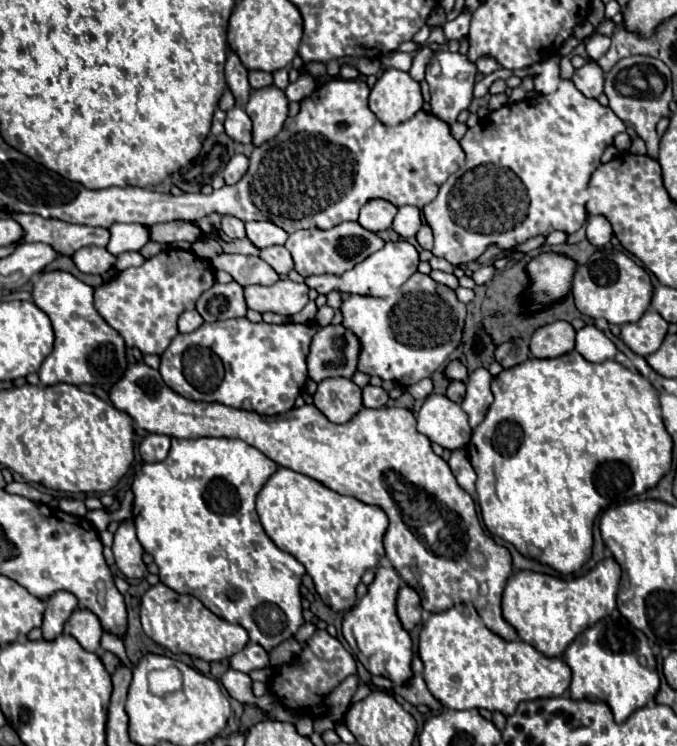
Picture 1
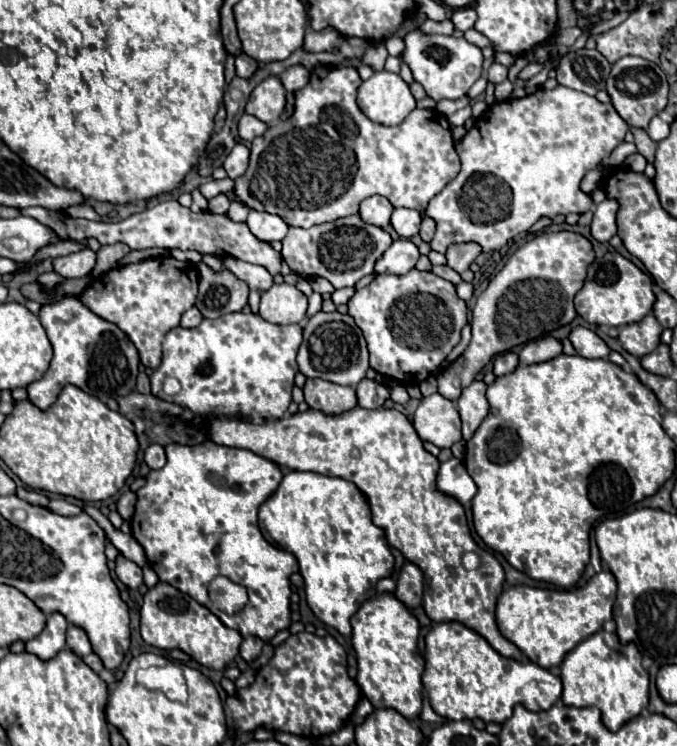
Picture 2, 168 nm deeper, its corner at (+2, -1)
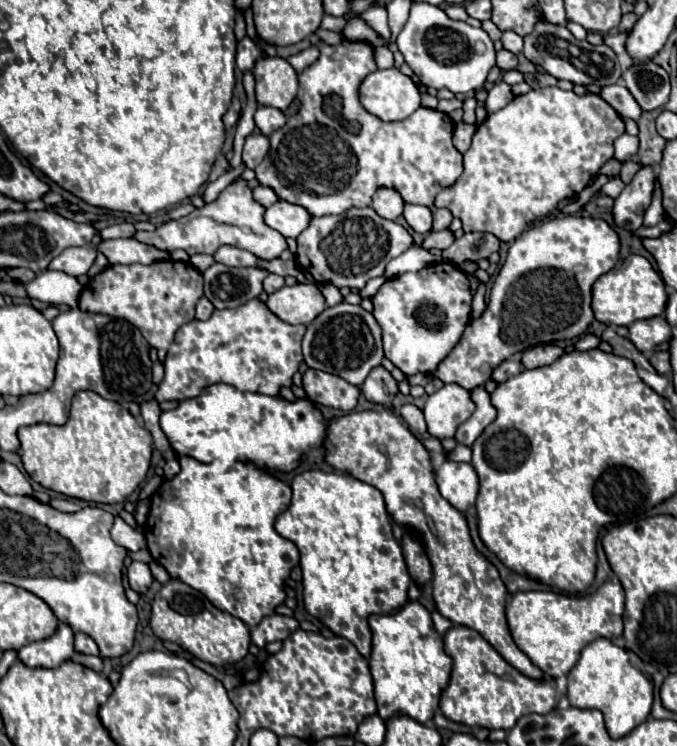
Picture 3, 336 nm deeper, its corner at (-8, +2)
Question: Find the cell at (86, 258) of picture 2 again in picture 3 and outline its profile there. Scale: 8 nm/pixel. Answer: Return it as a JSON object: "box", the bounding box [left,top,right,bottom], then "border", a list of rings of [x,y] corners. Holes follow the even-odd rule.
{"box":[50,246,96,276],"border":[[[82,246],[82,248],[66,248],[60,256],[56,256],[50,262],[50,270],[60,270],[70,276],[82,276],[90,270],[90,266],[96,260],[96,250],[92,246]]]}

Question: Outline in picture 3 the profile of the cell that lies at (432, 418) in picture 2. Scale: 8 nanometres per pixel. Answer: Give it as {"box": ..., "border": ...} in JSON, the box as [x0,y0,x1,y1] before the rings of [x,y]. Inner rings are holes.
{"box":[422,384,474,440],"border":[[[446,384],[428,396],[422,412],[428,424],[428,432],[438,440],[446,440],[454,438],[458,426],[472,416],[474,402],[470,400],[468,390],[456,384]]]}

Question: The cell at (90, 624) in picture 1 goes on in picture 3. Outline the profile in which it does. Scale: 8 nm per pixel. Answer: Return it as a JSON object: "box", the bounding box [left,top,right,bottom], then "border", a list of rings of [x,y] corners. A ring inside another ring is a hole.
{"box":[74,632,98,656],"border":[[[82,632],[76,634],[74,648],[76,648],[76,652],[82,652],[82,654],[94,654],[94,656],[98,654],[98,646],[96,646],[96,642],[94,642],[88,634],[82,634]]]}

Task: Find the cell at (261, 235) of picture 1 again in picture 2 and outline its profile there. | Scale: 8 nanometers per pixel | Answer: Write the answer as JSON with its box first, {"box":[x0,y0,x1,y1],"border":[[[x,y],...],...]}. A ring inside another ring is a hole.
{"box":[246,211,288,241],"border":[[[250,211],[248,219],[246,219],[246,225],[262,241],[282,241],[288,233],[286,221],[282,221],[282,217],[272,215],[272,213]]]}

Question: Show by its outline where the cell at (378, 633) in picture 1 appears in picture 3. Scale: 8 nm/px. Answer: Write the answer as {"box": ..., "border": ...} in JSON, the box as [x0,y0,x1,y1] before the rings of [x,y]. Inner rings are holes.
{"box":[368,602,452,724],"border":[[[406,602],[390,616],[372,614],[368,624],[372,630],[370,672],[374,678],[378,716],[384,720],[410,716],[422,724],[430,722],[452,670],[452,658],[442,648],[442,640],[432,626],[430,612],[420,602]]]}

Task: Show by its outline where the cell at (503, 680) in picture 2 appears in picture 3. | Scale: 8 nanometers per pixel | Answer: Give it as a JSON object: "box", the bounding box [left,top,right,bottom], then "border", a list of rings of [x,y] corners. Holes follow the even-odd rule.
{"box":[440,626,556,730],"border":[[[452,626],[444,634],[444,650],[452,658],[450,682],[440,696],[440,708],[446,718],[484,728],[510,730],[524,714],[548,714],[556,708],[556,680],[528,678],[510,666],[476,630],[468,626]]]}

